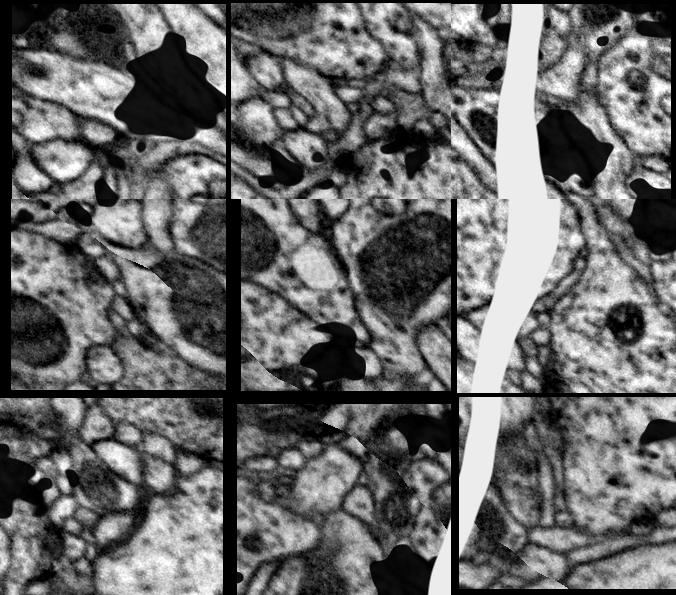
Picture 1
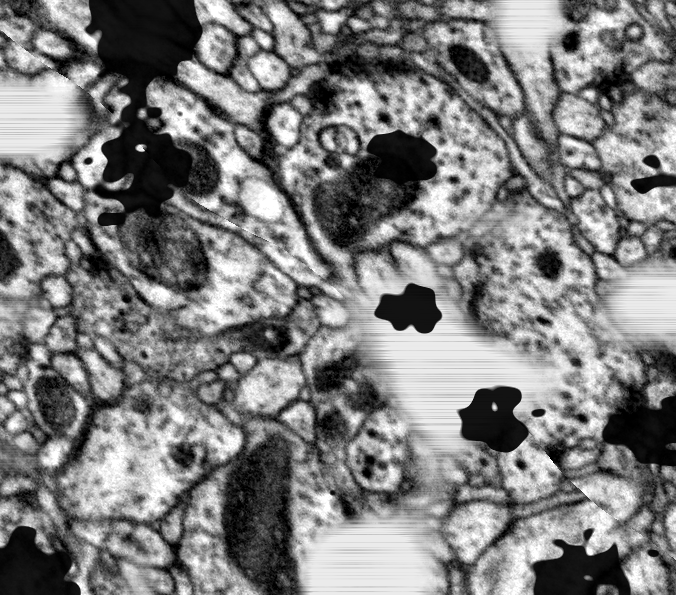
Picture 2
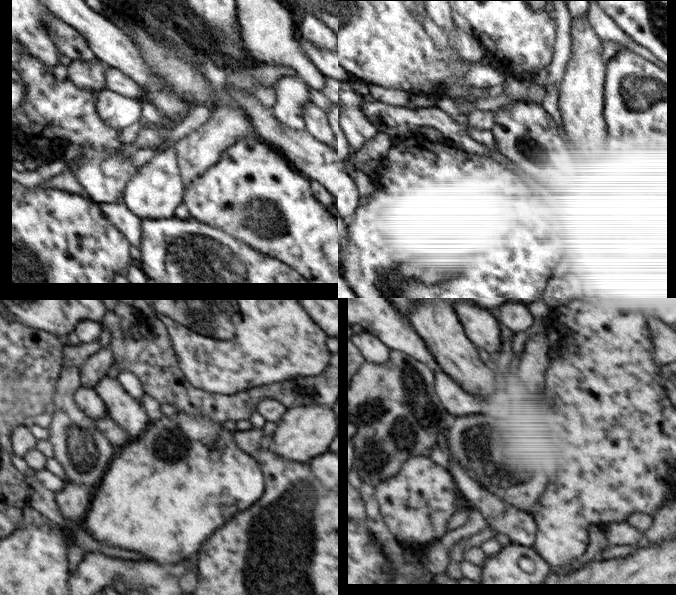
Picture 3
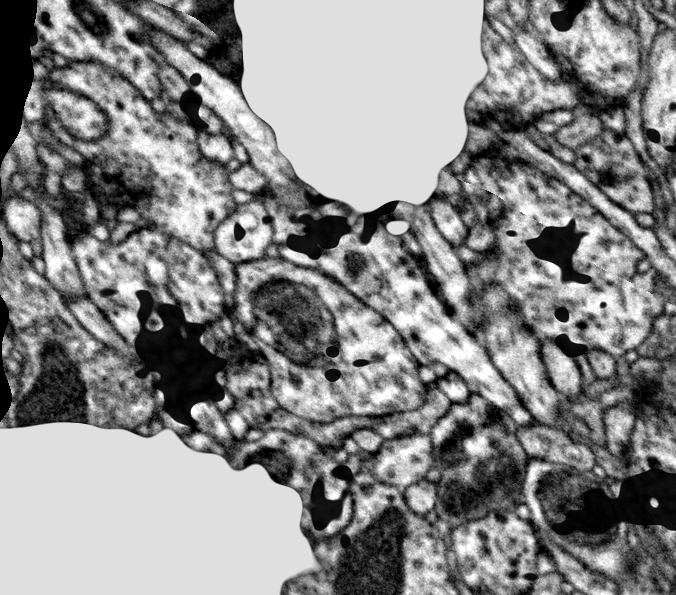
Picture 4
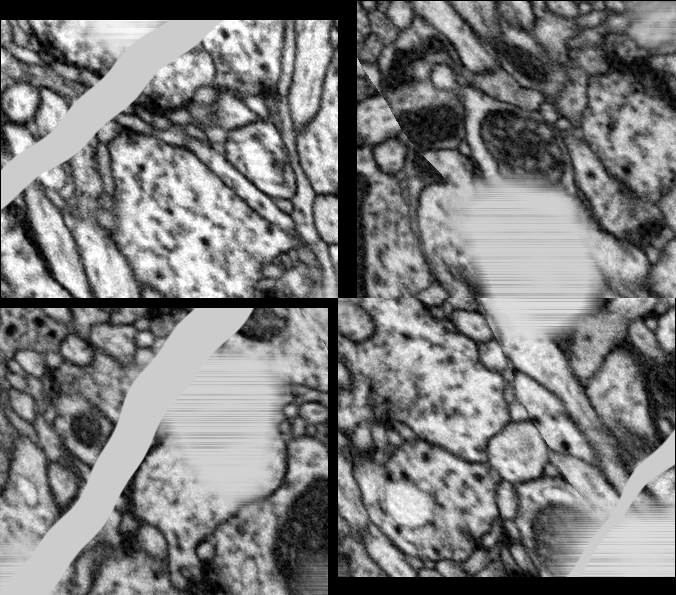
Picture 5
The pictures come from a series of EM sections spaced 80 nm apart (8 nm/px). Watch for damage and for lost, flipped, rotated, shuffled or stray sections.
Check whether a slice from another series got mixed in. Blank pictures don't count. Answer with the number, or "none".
none

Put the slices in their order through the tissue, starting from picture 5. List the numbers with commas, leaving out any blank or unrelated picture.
5, 4, 3, 2, 1

